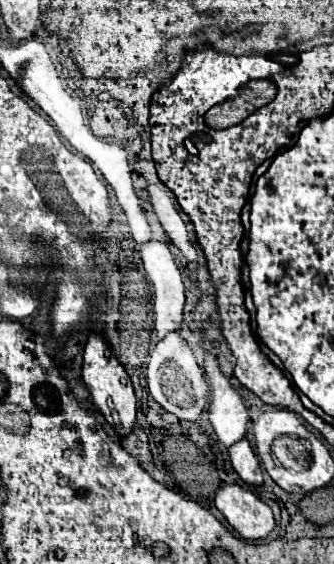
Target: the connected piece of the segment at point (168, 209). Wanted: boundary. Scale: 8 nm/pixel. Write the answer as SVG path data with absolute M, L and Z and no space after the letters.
M159 202L159 204L153 204L153 212L157 214L163 230L165 230L167 236L169 236L169 240L181 250L181 254L183 254L187 260L191 260L191 262L199 260L201 256L199 256L197 246L189 244L189 234L187 234L185 222L183 222L183 218L181 218L181 208L179 208L179 204L177 204L177 202L163 202L163 204Z

